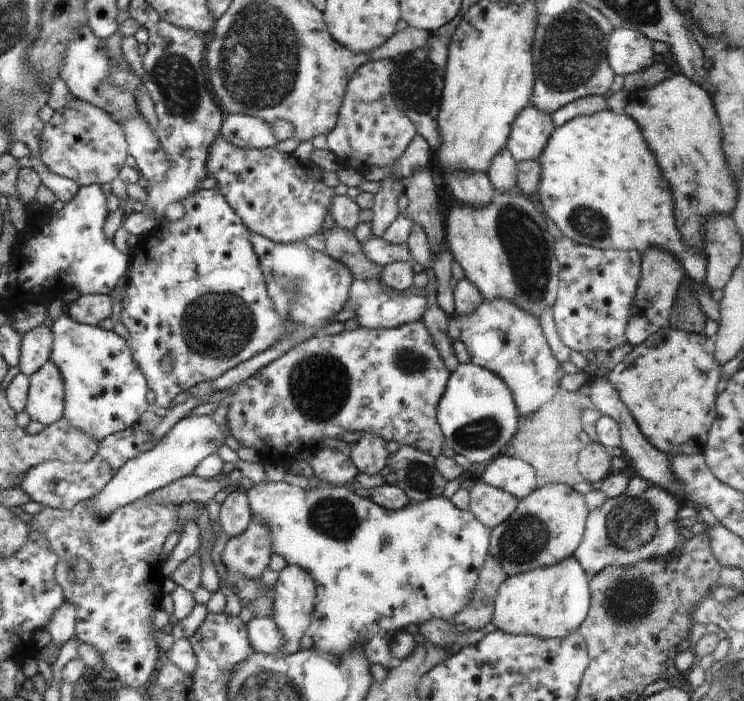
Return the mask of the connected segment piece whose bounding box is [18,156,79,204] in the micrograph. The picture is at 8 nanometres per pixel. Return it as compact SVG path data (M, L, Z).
M25 156L18 159L18 165L20 168L30 167L35 170L40 177L41 184L51 190L56 195L56 198L64 202L64 204L70 202L76 196L76 192L78 192L79 186L74 180L50 172L39 158Z

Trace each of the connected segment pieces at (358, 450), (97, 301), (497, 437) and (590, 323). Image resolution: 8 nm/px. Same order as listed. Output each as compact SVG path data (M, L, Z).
M361 432L359 439L351 443L350 458L360 474L379 474L388 465L390 454L386 450L386 439L372 432Z
M102 294L80 295L77 300L67 303L65 310L78 322L98 326L112 316L112 298Z
M459 363L450 373L446 390L437 406L437 419L442 429L445 445L456 454L462 454L471 463L490 462L512 440L518 430L518 408L510 388L490 370L472 363Z
M562 235L554 241L559 264L559 287L551 307L560 340L582 354L614 350L626 342L626 325L640 282L642 255L636 250L618 251L578 244Z

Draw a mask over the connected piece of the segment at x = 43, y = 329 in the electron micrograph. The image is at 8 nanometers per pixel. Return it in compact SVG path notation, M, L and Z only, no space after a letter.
M44 324L36 326L22 335L20 372L27 377L38 372L46 362L50 361L50 353L53 345L52 331Z

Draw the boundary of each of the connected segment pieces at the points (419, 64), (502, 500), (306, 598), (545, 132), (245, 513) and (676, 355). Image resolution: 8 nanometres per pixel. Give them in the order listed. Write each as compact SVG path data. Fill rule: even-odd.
M409 53L402 55L402 60L393 62L393 71L390 74L390 95L397 104L397 108L404 112L414 124L417 134L428 142L432 152L436 151L441 144L437 117L441 109L444 86L445 70L436 67L429 59L418 60Z
M480 479L475 480L469 490L468 511L470 511L486 528L492 530L501 522L508 520L519 499L512 494L494 488Z
M287 564L282 572L278 573L278 580L274 586L274 618L273 621L282 632L284 646L277 656L288 656L298 652L300 648L300 638L306 633L306 628L310 624L315 607L314 597L316 596L316 584L310 572L304 568L298 568L294 564Z
M530 104L513 123L507 143L510 155L517 164L540 159L554 130L551 116Z
M230 490L220 507L220 526L228 538L238 536L253 520L246 493Z
M672 327L660 328L658 332L654 332L642 342L642 344L634 345L632 350L626 354L624 360L619 362L608 373L607 377L610 379L610 384L616 388L622 402L626 405L626 408L632 413L632 416L636 419L642 434L648 439L648 442L655 446L658 450L665 452L669 456L674 455L693 455L700 454L705 448L707 436L713 420L717 417L716 401L719 381L722 378L722 365L716 362L714 358L715 340L708 337L704 332L702 333L688 333L683 330L673 329Z

